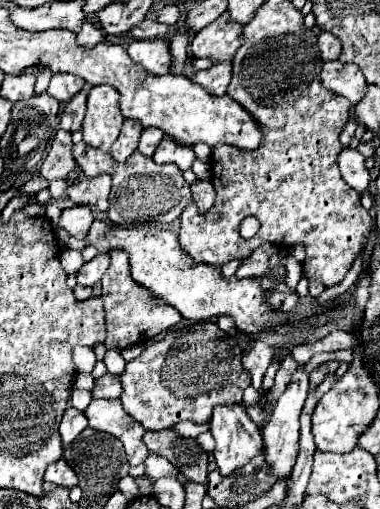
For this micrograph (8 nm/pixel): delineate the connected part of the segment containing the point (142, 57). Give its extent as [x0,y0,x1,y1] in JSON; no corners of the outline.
[128,39,170,75]

